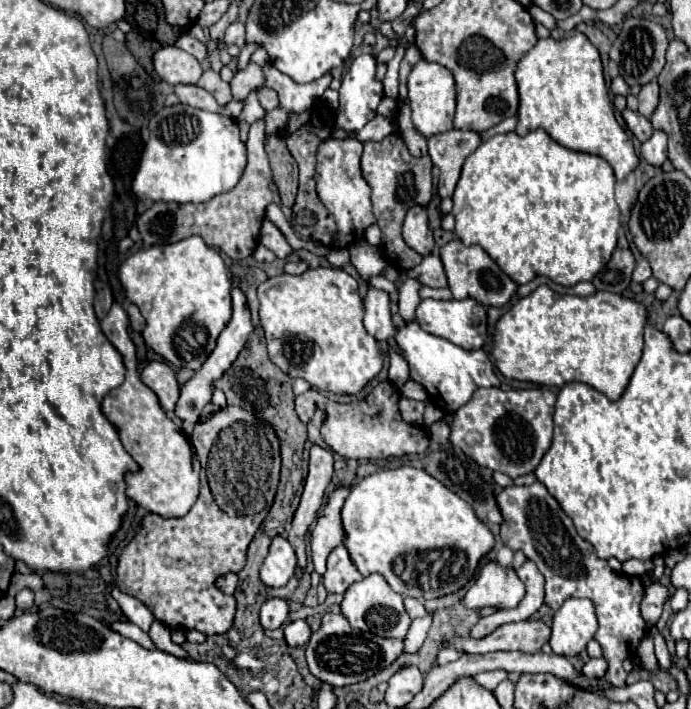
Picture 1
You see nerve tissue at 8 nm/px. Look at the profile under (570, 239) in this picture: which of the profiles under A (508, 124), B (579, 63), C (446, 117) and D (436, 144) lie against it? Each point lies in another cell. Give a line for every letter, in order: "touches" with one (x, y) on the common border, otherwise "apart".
A: touches (498, 134)
B: touches (569, 148)
C: apart
D: touches (462, 166)

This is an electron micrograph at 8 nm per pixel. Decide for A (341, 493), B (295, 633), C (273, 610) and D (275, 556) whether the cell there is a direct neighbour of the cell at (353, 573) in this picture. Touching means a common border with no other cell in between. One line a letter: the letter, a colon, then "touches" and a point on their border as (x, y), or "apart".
A: touches (328, 557)
B: apart
C: apart
D: apart

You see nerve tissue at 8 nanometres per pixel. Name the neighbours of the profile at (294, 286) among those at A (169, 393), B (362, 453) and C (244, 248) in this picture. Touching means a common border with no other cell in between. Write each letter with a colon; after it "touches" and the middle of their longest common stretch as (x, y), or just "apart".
A: apart
B: touches (319, 391)
C: apart

